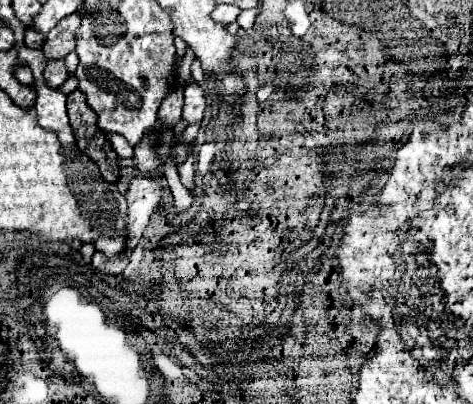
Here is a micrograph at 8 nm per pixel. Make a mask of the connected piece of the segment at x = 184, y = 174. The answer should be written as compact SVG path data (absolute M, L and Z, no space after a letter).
M190 153L186 161L178 167L180 180L182 184L190 191L193 191L195 187L194 177L196 174L196 170L193 164L194 164L194 158L193 155Z

